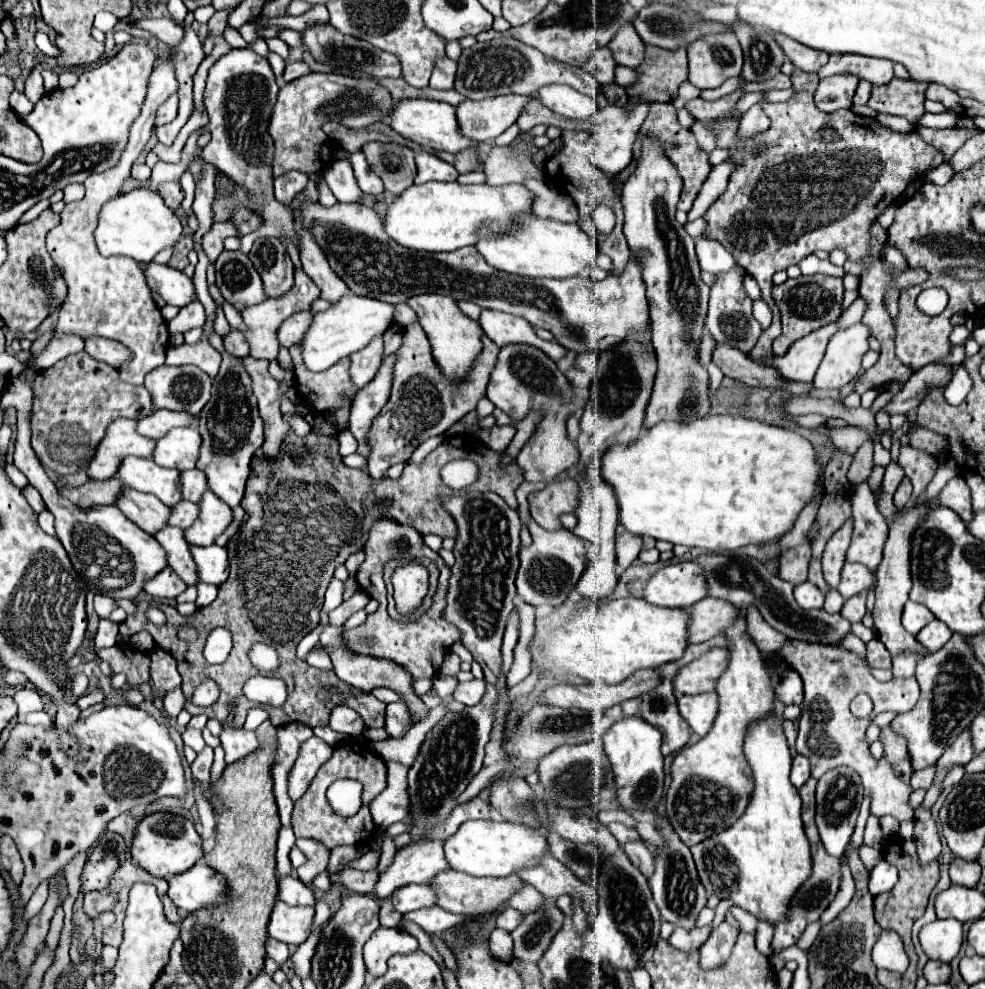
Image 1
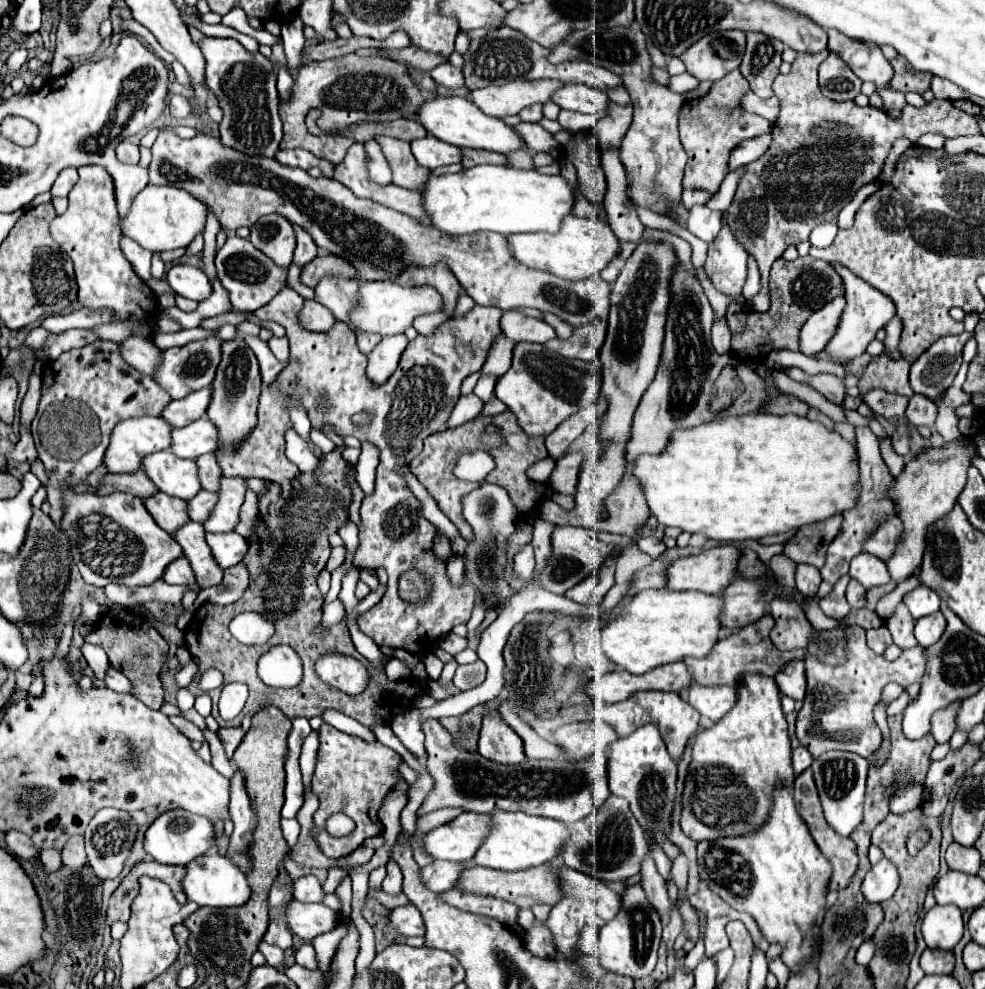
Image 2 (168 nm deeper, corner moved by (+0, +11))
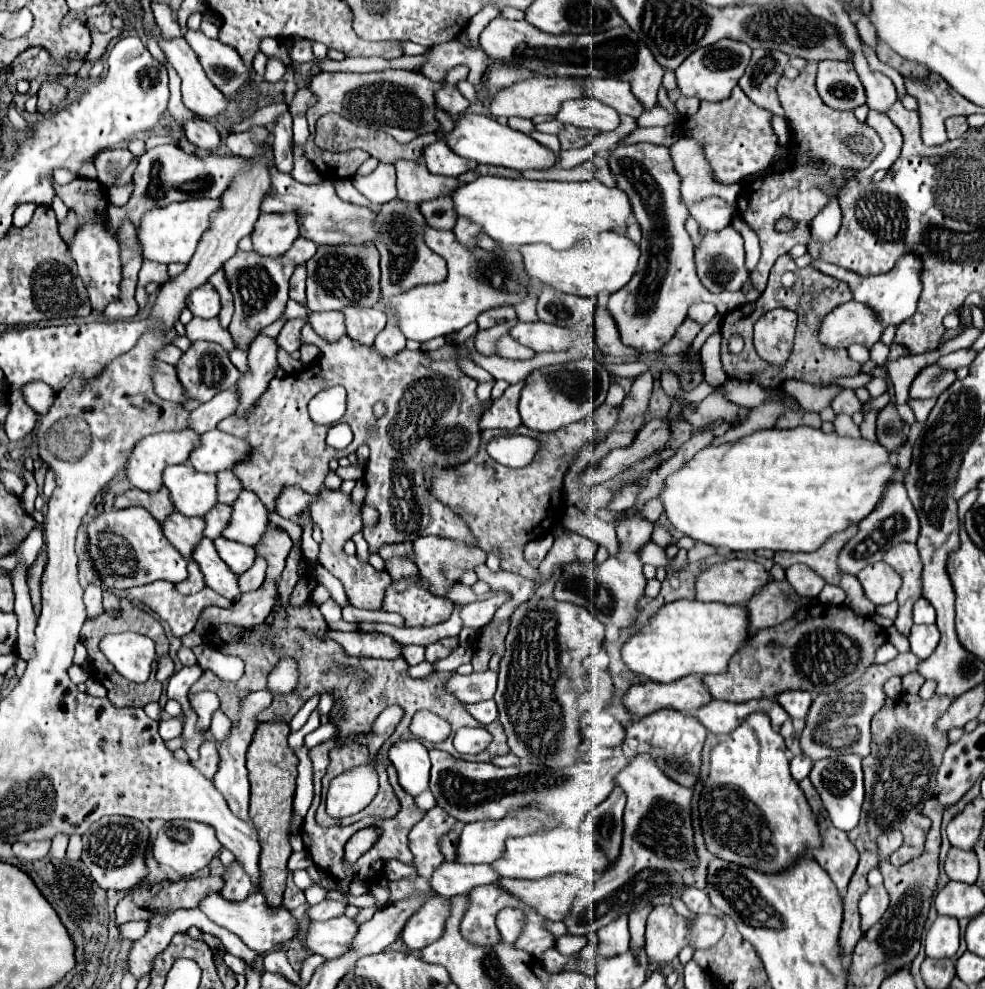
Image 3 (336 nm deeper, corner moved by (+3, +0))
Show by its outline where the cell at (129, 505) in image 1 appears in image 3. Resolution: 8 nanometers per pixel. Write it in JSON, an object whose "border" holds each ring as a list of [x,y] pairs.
{"border":[[[173,512],[163,524],[163,532],[169,538],[169,542],[183,554],[183,558],[191,560],[191,554],[195,546],[203,538],[203,518],[187,518],[179,512]]]}

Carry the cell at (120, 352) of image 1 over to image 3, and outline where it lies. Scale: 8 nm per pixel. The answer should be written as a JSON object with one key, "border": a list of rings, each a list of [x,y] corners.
{"border":[[[157,362],[155,372],[153,372],[153,382],[155,382],[155,392],[163,400],[171,400],[177,404],[189,404],[189,398],[183,398],[183,390],[179,386],[179,378],[175,374],[175,366]]]}

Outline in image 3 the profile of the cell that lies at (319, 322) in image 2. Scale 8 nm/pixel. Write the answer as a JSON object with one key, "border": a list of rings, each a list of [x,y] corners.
{"border":[[[311,312],[309,324],[327,342],[335,342],[345,336],[345,322],[341,312]]]}

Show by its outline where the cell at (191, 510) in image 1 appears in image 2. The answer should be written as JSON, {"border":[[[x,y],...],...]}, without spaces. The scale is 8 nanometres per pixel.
{"border":[[[200,491],[194,499],[188,501],[188,515],[192,521],[198,521],[198,523],[204,523],[216,503],[218,495],[216,493],[210,493],[210,491]]]}

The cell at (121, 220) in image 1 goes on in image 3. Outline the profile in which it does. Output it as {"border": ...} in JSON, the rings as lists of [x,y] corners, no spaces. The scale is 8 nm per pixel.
{"border":[[[199,198],[199,200],[187,200],[187,202],[173,202],[165,208],[153,208],[149,210],[139,228],[139,238],[143,242],[143,258],[171,264],[171,262],[189,262],[197,250],[197,244],[203,236],[203,232],[209,228],[211,214],[219,210],[219,198]]]}

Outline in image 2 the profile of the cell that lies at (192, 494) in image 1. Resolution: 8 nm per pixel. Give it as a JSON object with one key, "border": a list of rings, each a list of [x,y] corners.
{"border":[[[208,453],[196,459],[198,463],[198,479],[202,483],[202,489],[206,491],[218,491],[218,481],[222,477],[222,471],[216,463],[216,455]]]}

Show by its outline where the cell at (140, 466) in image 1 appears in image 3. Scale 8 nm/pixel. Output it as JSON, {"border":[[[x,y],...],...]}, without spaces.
{"border":[[[189,464],[167,466],[165,488],[171,492],[175,510],[185,516],[203,516],[217,504],[217,476],[197,472]]]}

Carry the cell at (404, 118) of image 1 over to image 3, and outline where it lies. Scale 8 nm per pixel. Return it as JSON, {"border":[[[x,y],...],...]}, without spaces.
{"border":[[[471,114],[471,116],[461,116],[453,128],[451,134],[447,134],[447,144],[451,146],[453,152],[461,154],[463,158],[475,160],[479,164],[493,164],[493,166],[505,166],[513,170],[547,170],[557,164],[557,154],[553,154],[549,148],[541,146],[535,142],[531,136],[511,130],[509,126],[499,124],[491,116],[481,116],[481,114]]]}

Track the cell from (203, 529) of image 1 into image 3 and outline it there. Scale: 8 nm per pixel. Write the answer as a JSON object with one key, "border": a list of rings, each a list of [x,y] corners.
{"border":[[[243,490],[237,502],[233,504],[233,516],[223,536],[247,546],[255,546],[267,532],[269,526],[267,516],[269,510],[263,506],[263,502],[259,502],[259,498],[253,492]]]}

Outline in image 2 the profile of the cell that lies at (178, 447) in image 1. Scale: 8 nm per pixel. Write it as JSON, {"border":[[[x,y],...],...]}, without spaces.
{"border":[[[202,417],[182,429],[172,431],[170,451],[182,459],[196,459],[216,449],[216,427],[208,417]]]}

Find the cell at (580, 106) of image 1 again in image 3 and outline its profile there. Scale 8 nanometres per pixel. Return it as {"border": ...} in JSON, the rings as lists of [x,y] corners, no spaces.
{"border":[[[591,96],[563,102],[555,118],[563,124],[573,124],[577,128],[597,128],[601,132],[615,130],[621,122],[615,108],[605,106],[603,102]]]}

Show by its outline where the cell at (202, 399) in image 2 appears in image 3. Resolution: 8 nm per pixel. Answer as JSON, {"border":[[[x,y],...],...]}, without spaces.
{"border":[[[237,390],[219,392],[209,402],[193,408],[193,412],[189,416],[189,426],[191,426],[191,430],[205,434],[205,432],[213,430],[223,418],[231,416],[237,410],[237,406],[239,406],[239,392]]]}

